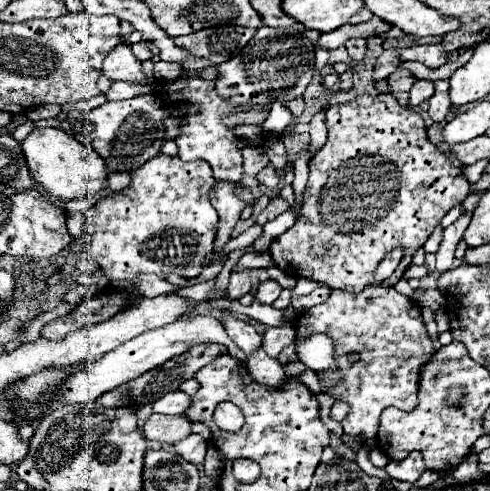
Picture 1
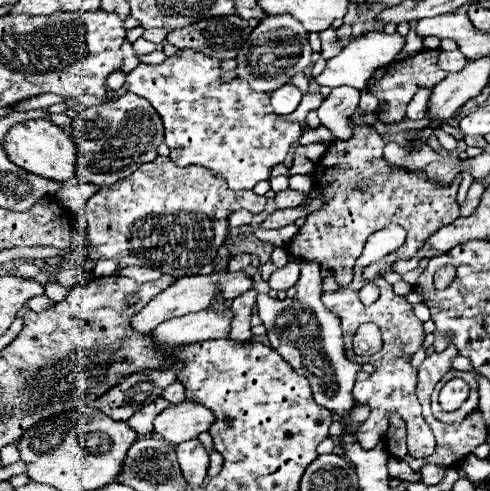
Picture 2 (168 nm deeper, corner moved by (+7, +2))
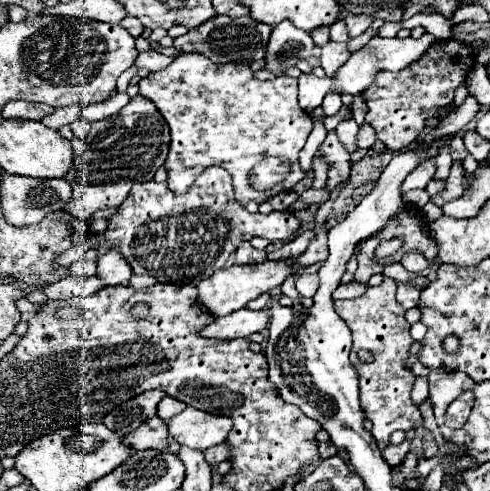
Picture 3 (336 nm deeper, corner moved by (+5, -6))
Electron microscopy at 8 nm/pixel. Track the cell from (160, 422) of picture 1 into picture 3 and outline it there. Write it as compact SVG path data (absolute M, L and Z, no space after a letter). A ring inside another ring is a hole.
M188 406L184 412L168 422L168 432L178 444L206 450L222 444L232 428L228 416L216 416Z

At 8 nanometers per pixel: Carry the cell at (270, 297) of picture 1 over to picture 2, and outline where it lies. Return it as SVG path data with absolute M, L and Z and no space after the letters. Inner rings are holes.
M288 262L286 266L278 268L278 270L270 276L268 286L270 286L272 290L276 290L276 292L288 290L288 288L292 288L292 286L296 284L298 276L300 276L300 264L298 264L298 262Z

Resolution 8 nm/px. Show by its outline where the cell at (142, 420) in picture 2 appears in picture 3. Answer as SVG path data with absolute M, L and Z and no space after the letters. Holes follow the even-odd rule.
M158 416L146 420L146 424L138 426L134 432L130 432L124 438L124 444L130 446L132 450L158 450L158 452L166 452L168 450L166 422L160 420Z

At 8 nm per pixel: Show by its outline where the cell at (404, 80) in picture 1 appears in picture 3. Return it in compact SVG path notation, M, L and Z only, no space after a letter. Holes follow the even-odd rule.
M436 40L420 60L412 62L398 74L378 72L374 82L364 90L364 100L368 106L366 124L376 130L378 140L382 140L388 150L400 152L410 146L428 118L436 118L438 110L454 100L456 88L466 80L474 68L472 46L456 40ZM428 68L428 70L426 70ZM384 98L384 102L380 100Z

